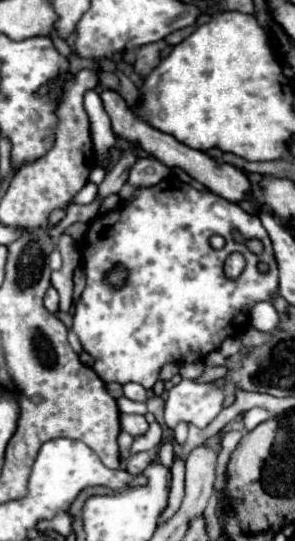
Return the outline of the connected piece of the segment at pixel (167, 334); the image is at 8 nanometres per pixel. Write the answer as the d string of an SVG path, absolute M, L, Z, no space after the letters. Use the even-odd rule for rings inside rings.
M173 180L159 182L155 186L135 188L133 196L119 204L115 210L107 214L99 214L89 222L89 230L85 238L79 242L81 264L87 270L87 286L83 290L81 300L75 306L73 316L73 332L79 336L81 346L95 360L93 370L99 374L103 382L137 382L145 388L153 388L159 380L159 370L169 362L195 362L205 358L207 354L219 350L225 338L237 338L247 330L249 312L257 302L271 302L271 296L279 290L279 270L273 254L271 240L267 230L261 228L259 216L247 214L241 206L227 202L225 198L207 192L195 190L193 186ZM219 234L227 240L225 248L213 250L209 238ZM257 238L263 242L265 250L261 256L255 256L245 242ZM241 252L247 260L245 270L239 278L229 280L223 272L223 264L229 254ZM115 266L123 266L127 270L125 288L127 296L117 296L115 288L105 282L105 274ZM145 286L157 286L153 292L145 290Z

